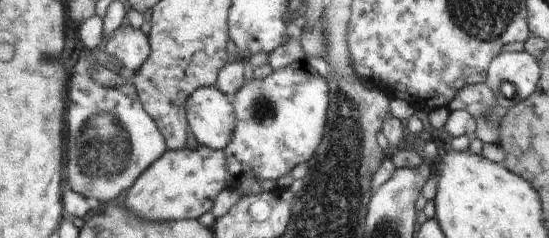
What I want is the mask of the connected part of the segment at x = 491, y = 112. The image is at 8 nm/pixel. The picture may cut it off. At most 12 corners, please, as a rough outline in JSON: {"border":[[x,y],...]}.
{"border":[[484,83],[462,86],[447,108],[468,110],[482,143],[498,143],[505,110]]}

